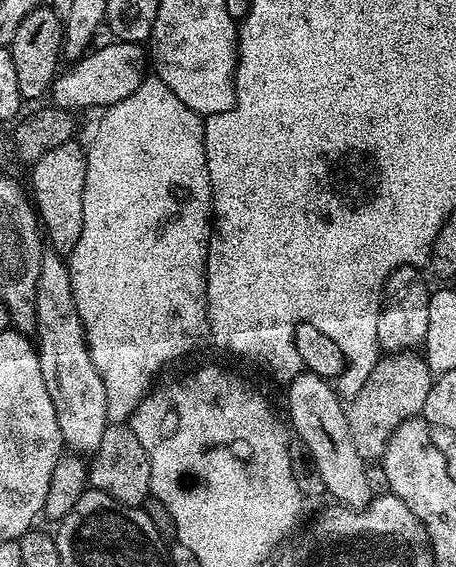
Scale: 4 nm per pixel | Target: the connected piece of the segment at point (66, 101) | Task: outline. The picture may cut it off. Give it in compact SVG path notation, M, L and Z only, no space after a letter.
M109 42L103 47L95 46L71 66L74 67L71 71L63 70L55 78L54 85L48 92L49 98L54 98L51 99L53 106L67 109L105 109L116 105L116 101L124 101L124 97L132 97L132 93L140 89L140 85L148 77L147 48L141 43Z

